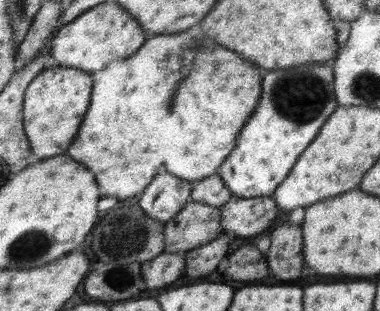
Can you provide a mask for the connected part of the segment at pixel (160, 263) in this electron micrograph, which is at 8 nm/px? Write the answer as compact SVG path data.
M164 251L154 260L142 263L143 279L149 285L149 289L165 287L173 281L177 281L185 271L185 257L177 253Z

